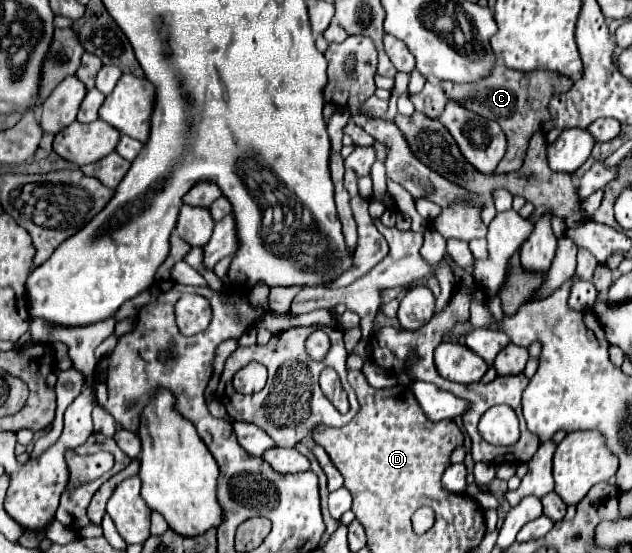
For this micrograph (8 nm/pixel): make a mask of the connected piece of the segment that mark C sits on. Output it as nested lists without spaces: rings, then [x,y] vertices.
[[[497,63],[493,69],[493,75],[479,83],[469,83],[469,85],[455,85],[455,83],[447,83],[447,81],[441,83],[441,87],[445,89],[449,99],[457,99],[469,111],[473,111],[481,117],[493,119],[501,125],[503,133],[507,135],[507,155],[497,165],[497,169],[495,169],[497,175],[521,169],[531,135],[541,127],[541,123],[545,119],[549,119],[547,105],[549,105],[551,97],[555,93],[565,93],[571,85],[573,85],[573,81],[569,81],[567,77],[553,73],[553,71],[521,73],[521,71],[513,71],[513,69],[505,67],[503,63]]]

